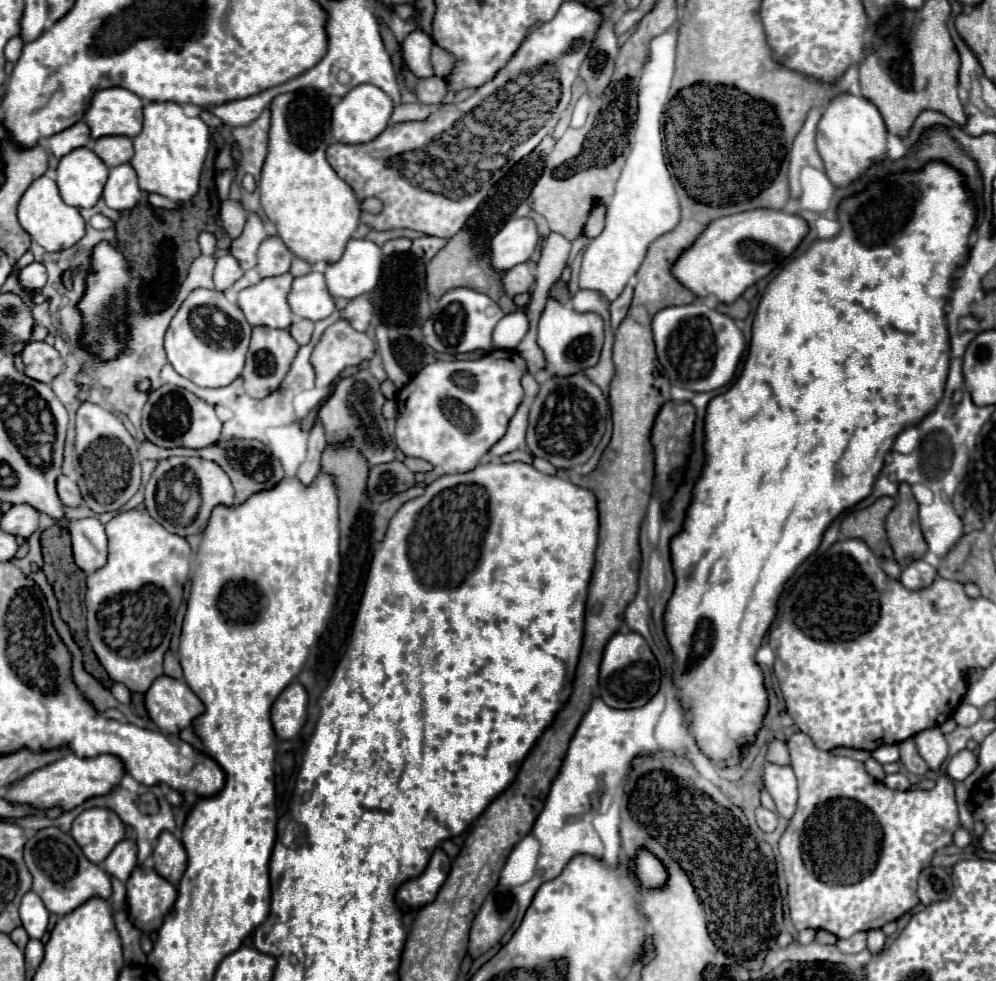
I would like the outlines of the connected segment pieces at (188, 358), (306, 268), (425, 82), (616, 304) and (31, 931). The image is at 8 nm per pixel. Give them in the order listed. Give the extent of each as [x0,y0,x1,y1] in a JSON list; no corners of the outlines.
[[164,289,250,387],[290,257,314,277],[416,77,446,103],[610,283,634,329],[20,891,50,939]]

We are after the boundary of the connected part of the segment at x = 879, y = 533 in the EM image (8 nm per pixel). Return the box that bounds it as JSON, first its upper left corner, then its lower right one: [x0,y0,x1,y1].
[840,497,894,559]

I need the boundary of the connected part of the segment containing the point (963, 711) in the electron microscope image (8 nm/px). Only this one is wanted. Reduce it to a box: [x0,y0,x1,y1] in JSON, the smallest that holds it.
[954,705,980,727]

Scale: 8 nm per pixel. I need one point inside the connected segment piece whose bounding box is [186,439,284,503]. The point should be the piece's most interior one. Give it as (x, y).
(249, 464)

